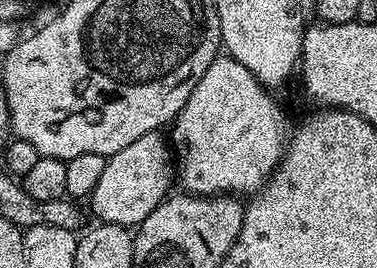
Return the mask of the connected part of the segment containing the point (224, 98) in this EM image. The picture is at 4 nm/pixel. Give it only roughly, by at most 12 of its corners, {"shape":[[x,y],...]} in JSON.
{"shape":[[219,55],[171,122],[189,195],[256,194],[291,125]]}

